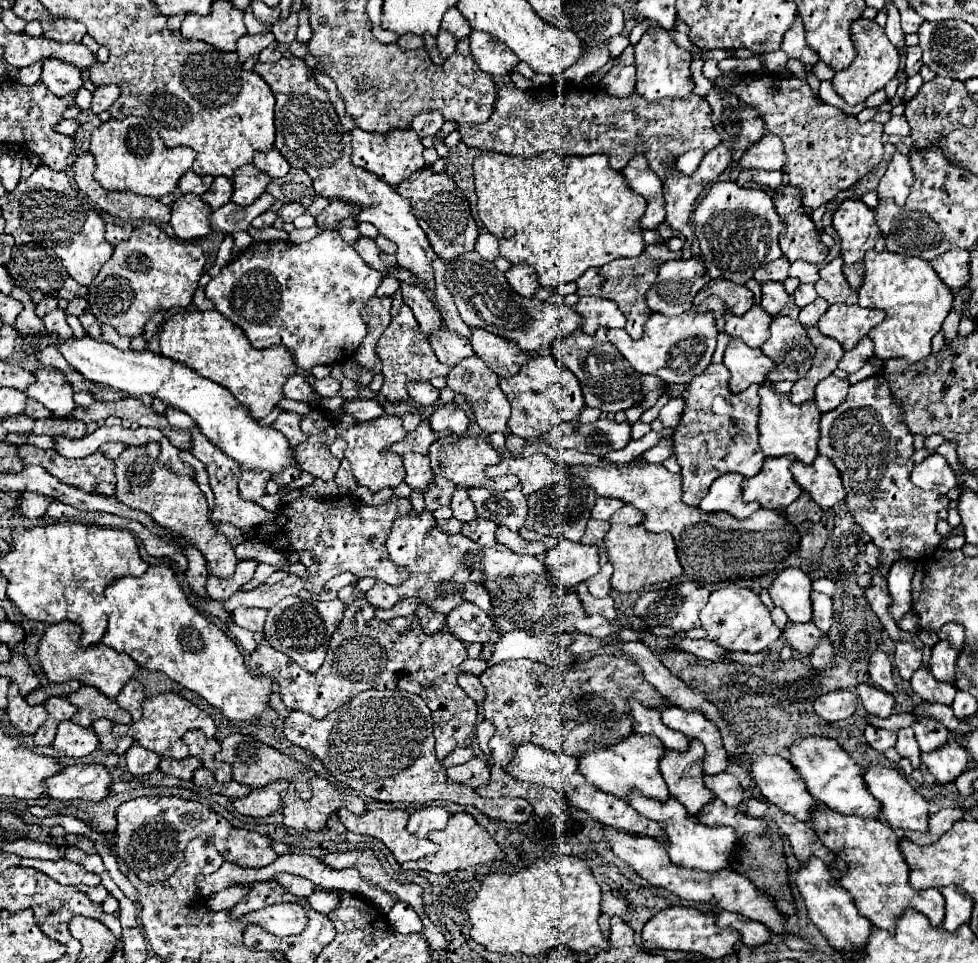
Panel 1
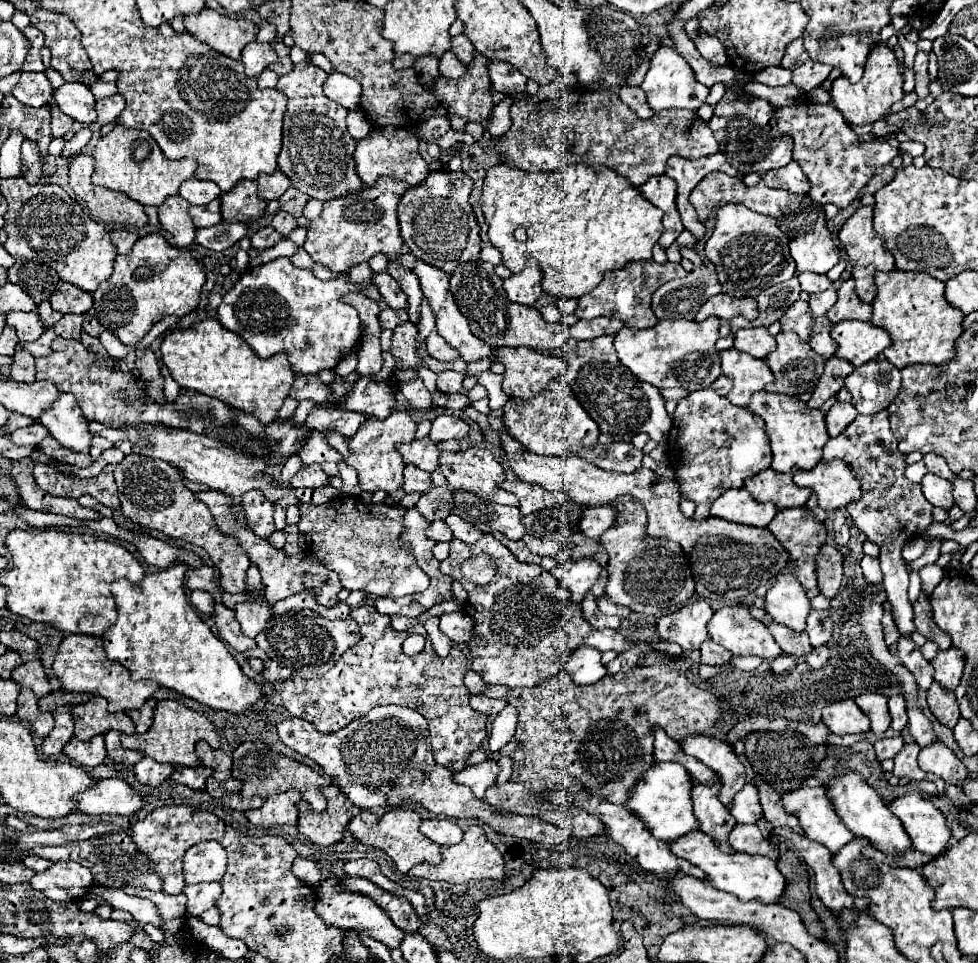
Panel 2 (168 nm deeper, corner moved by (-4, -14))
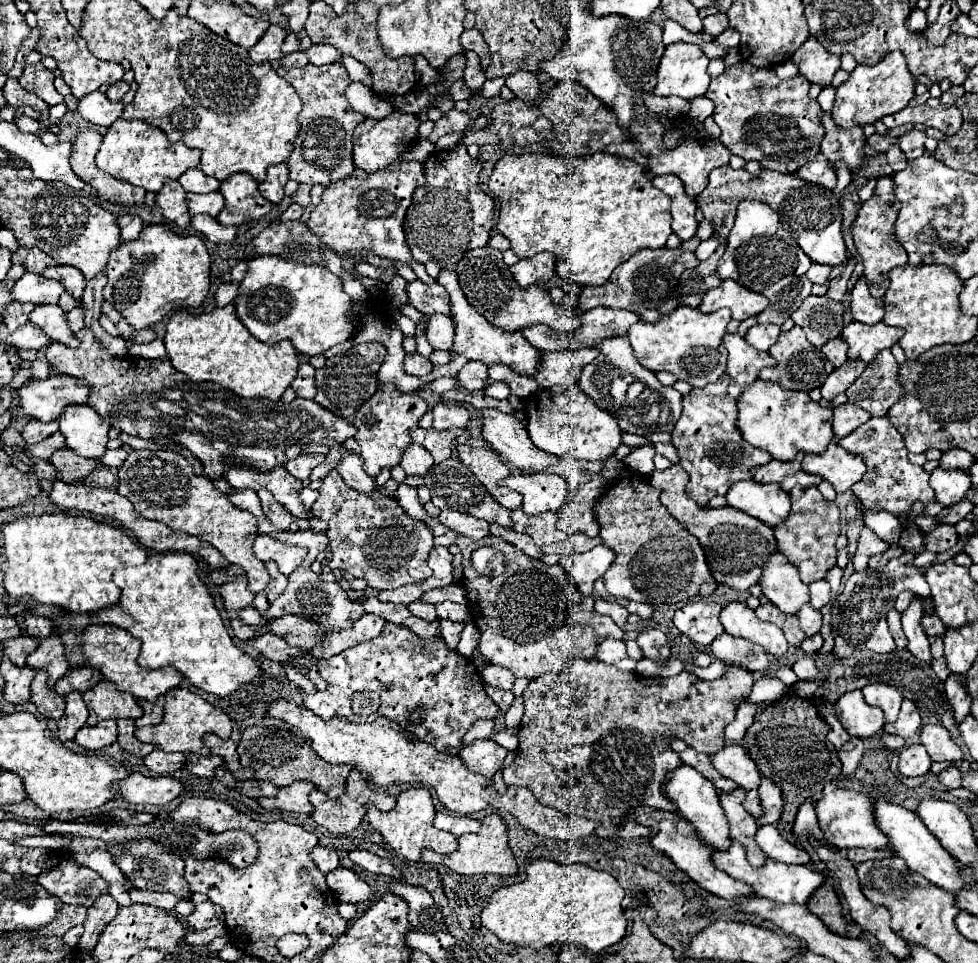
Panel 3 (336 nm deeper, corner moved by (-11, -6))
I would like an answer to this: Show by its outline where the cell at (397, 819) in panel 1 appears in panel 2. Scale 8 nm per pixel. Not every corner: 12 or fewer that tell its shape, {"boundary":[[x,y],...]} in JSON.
{"boundary":[[395,808],[371,828],[359,816],[349,832],[383,850],[397,870],[439,864],[441,846],[419,832],[421,816]]}

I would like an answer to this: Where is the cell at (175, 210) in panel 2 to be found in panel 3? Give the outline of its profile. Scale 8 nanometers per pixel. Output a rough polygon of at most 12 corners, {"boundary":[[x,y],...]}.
{"boundary":[[178,180],[164,182],[156,204],[178,228],[190,226],[186,192]]}

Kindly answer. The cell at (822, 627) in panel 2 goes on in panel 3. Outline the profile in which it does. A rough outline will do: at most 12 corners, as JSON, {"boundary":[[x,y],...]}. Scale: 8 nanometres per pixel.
{"boundary":[[810,604],[796,612],[808,638],[820,632],[822,616]]}

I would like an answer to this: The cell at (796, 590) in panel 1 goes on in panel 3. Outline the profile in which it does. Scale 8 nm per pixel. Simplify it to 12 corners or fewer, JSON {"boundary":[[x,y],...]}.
{"boundary":[[780,552],[768,558],[762,594],[786,614],[810,602],[808,586]]}

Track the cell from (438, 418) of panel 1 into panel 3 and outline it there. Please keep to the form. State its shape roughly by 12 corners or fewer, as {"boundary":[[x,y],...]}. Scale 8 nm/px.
{"boundary":[[436,404],[432,428],[464,428],[470,414],[462,404]]}

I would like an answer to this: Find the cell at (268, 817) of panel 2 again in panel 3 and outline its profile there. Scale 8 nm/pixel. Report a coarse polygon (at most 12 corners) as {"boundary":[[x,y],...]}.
{"boundary":[[298,780],[280,788],[274,808],[312,814],[308,800],[316,786]]}

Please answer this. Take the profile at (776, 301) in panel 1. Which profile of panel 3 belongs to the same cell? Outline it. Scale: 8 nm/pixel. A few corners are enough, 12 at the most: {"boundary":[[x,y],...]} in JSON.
{"boundary":[[808,296],[792,314],[812,346],[842,336],[844,306]]}

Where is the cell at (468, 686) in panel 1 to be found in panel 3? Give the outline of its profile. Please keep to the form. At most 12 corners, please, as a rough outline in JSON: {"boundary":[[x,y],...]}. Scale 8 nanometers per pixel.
{"boundary":[[486,686],[486,694],[492,702],[508,710],[514,694],[510,690],[500,690]]}

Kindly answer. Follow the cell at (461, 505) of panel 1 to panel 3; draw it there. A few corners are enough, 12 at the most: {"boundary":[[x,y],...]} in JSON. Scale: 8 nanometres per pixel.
{"boundary":[[442,510],[444,526],[472,540],[488,536],[488,522],[456,510]]}

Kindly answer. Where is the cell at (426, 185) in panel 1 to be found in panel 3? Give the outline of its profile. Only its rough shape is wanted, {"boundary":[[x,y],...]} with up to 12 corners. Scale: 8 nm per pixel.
{"boundary":[[464,144],[434,150],[404,234],[416,262],[488,244],[494,200]]}

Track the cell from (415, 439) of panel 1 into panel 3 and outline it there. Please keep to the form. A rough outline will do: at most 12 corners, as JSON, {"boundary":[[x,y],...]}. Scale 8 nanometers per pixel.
{"boundary":[[412,428],[412,442],[424,446],[434,462],[452,456],[456,430]]}

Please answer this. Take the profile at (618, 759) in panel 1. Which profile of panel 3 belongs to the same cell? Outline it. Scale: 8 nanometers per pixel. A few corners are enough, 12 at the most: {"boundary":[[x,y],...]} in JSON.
{"boundary":[[682,764],[666,796],[706,844],[732,844],[718,790]]}

